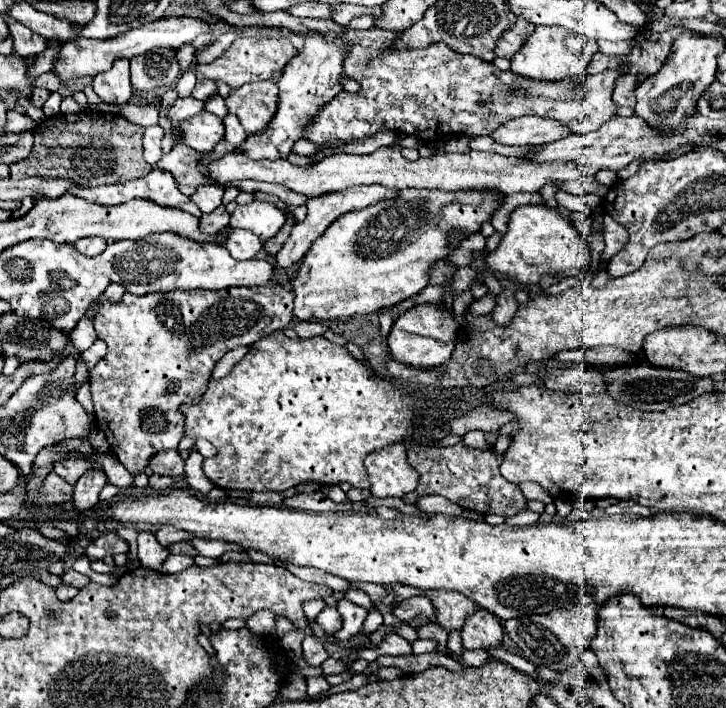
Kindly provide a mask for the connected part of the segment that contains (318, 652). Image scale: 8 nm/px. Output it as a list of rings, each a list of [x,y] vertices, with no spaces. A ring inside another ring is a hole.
[[[306,637],[304,643],[302,643],[302,647],[304,647],[302,657],[312,667],[320,667],[330,657],[328,651],[324,649],[324,643],[318,637]]]

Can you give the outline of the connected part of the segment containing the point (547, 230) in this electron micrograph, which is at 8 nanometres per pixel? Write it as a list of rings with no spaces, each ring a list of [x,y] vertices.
[[[522,205],[512,211],[506,235],[502,237],[498,249],[488,253],[484,261],[494,273],[508,277],[522,287],[532,287],[538,285],[544,275],[568,279],[590,269],[592,253],[590,245],[580,237],[576,227],[556,209],[548,205]]]

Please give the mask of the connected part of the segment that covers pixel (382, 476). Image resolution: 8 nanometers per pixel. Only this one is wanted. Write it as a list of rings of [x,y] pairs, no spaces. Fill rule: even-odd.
[[[406,443],[372,451],[366,461],[374,497],[402,497],[418,485],[418,473],[406,463]]]

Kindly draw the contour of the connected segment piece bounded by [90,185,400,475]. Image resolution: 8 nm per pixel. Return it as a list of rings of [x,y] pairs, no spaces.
[[[358,185],[348,187],[346,191],[332,191],[330,195],[310,197],[306,201],[308,215],[304,221],[296,223],[288,241],[276,255],[276,277],[266,287],[228,287],[222,291],[168,291],[168,293],[150,293],[150,295],[132,295],[124,293],[120,301],[104,301],[94,317],[94,329],[100,339],[108,343],[108,353],[102,357],[90,371],[90,393],[94,401],[96,427],[106,433],[110,449],[118,461],[132,473],[146,469],[148,459],[166,449],[176,449],[184,435],[184,417],[180,405],[198,403],[206,391],[210,373],[222,355],[238,345],[252,345],[258,339],[286,329],[292,321],[292,301],[294,293],[288,281],[290,269],[300,261],[310,249],[312,241],[318,239],[332,221],[346,215],[348,211],[370,207],[384,199],[398,197],[400,191],[390,191],[390,187],[378,185]]]

